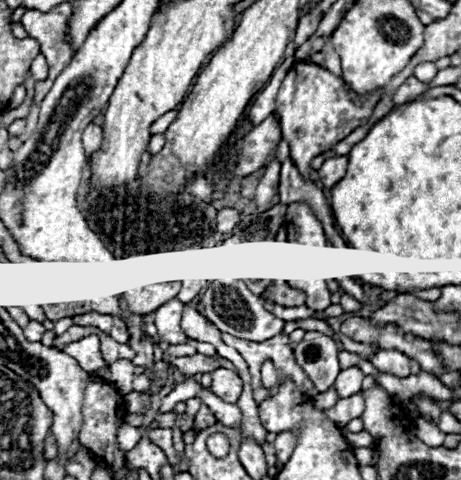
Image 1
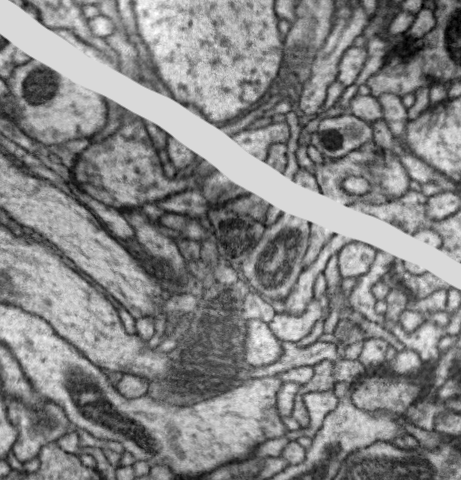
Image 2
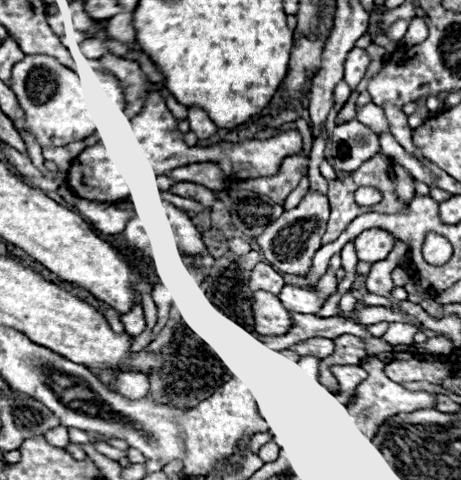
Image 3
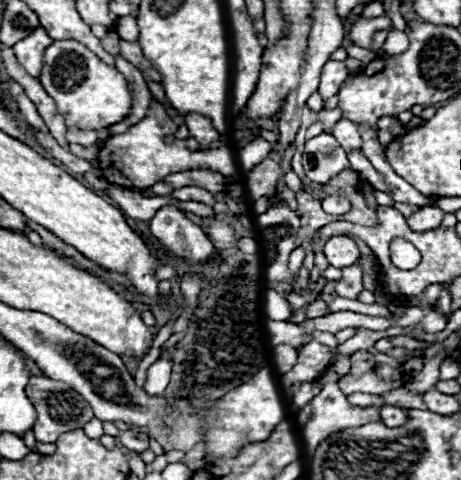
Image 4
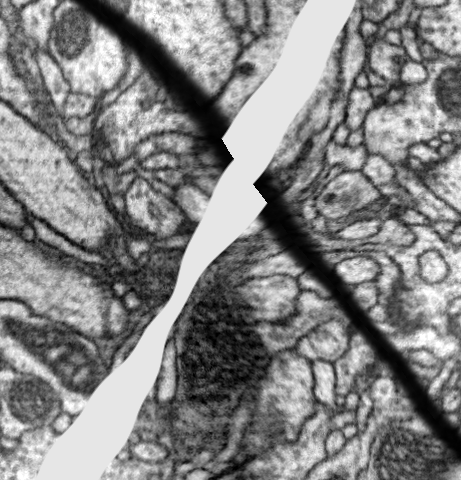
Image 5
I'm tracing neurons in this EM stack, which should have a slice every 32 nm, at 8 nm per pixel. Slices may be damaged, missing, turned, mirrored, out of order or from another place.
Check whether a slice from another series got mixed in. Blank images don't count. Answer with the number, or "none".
none

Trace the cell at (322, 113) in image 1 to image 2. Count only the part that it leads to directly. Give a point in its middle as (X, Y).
(119, 174)

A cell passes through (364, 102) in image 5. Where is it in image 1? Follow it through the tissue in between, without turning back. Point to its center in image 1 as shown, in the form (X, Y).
(392, 361)

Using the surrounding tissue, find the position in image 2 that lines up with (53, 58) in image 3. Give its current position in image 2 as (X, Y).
(72, 31)

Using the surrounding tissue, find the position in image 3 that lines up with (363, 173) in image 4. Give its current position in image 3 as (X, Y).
(396, 160)

